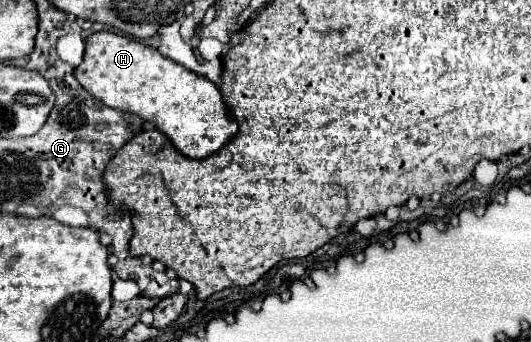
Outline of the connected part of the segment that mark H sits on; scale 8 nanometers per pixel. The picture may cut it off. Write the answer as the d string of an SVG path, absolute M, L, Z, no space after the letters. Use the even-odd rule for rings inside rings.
M99 31L87 37L83 61L73 75L85 91L107 107L133 111L143 121L153 123L185 157L205 159L237 133L237 123L225 109L225 101L215 83L125 35Z

